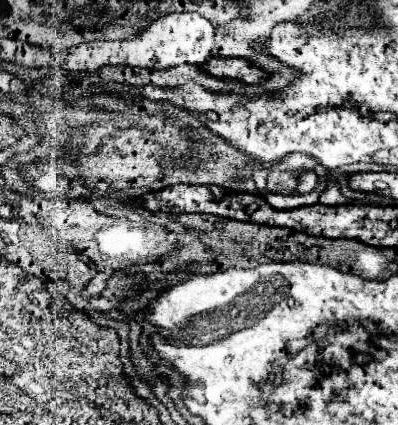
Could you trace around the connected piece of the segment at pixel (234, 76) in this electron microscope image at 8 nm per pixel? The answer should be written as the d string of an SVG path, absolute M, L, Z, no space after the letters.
M213 58L211 62L203 64L203 70L207 70L209 74L217 76L217 78L227 78L227 80L241 80L245 84L259 84L263 80L267 80L267 74L249 66L245 60L219 60Z

